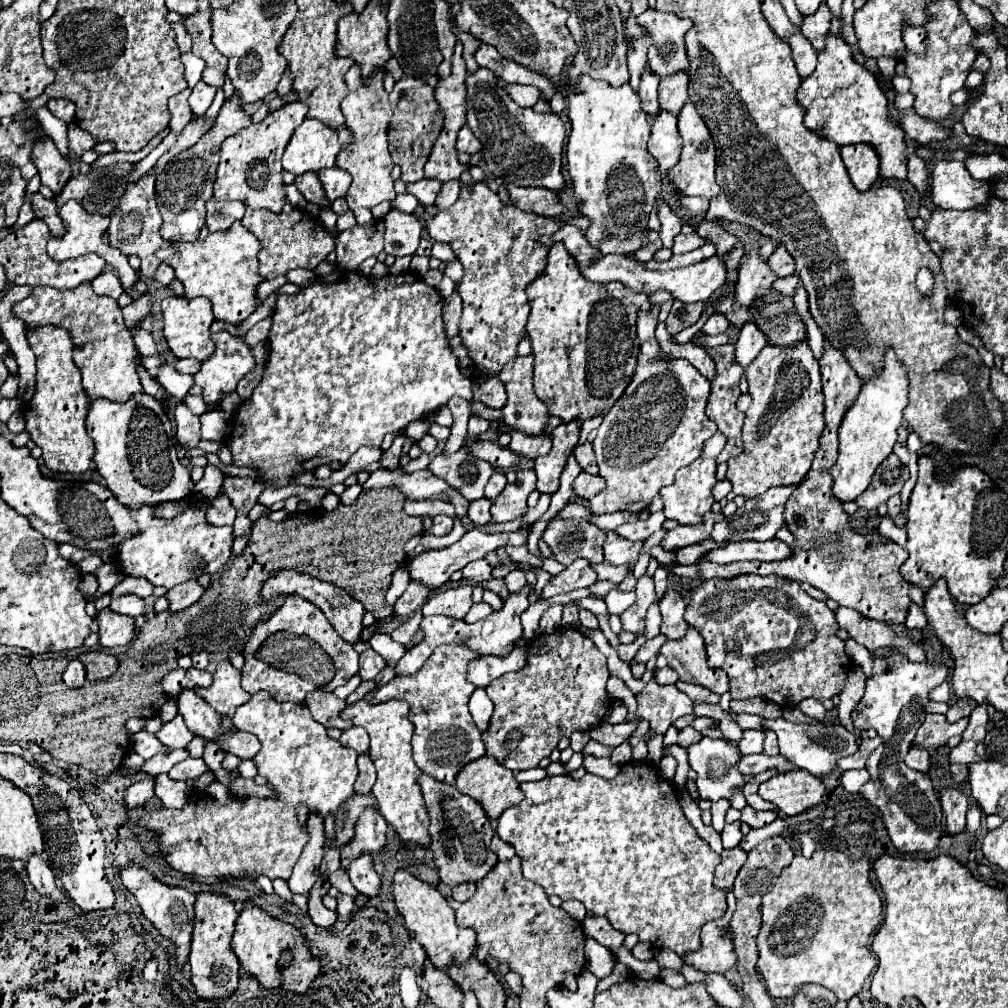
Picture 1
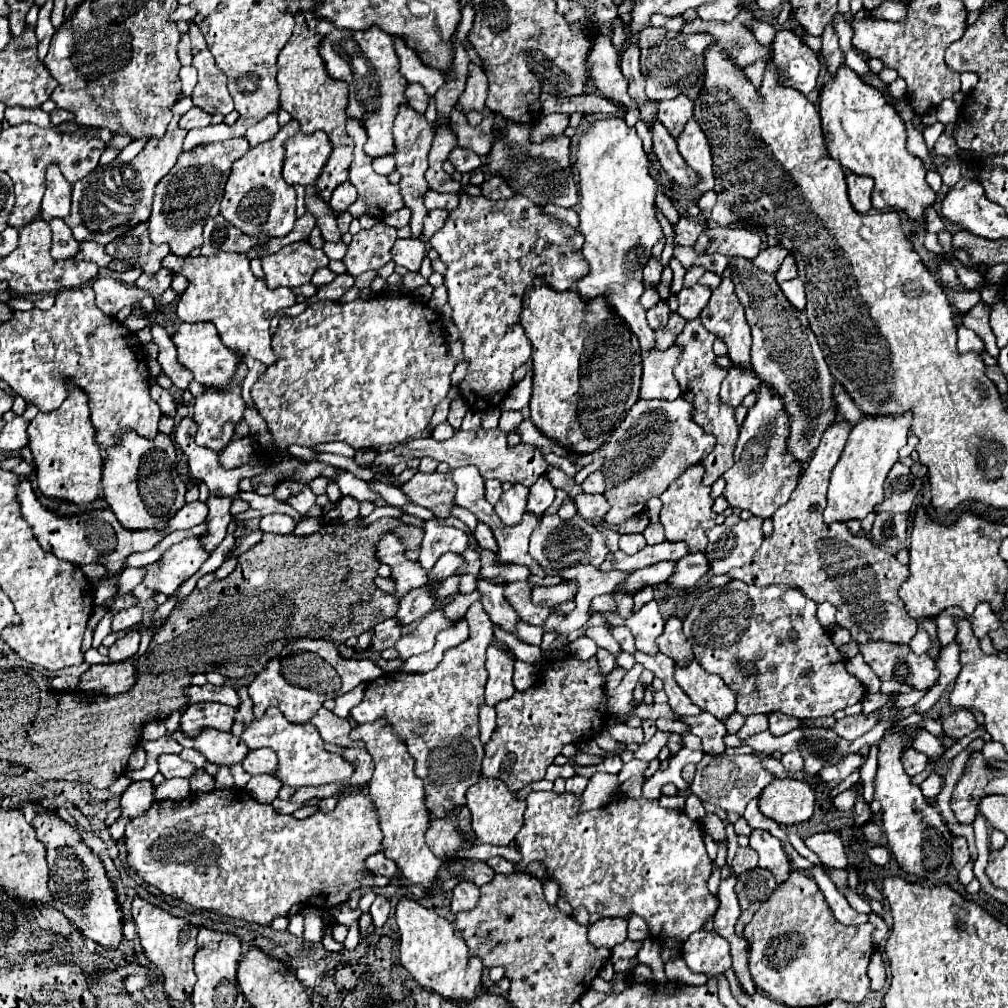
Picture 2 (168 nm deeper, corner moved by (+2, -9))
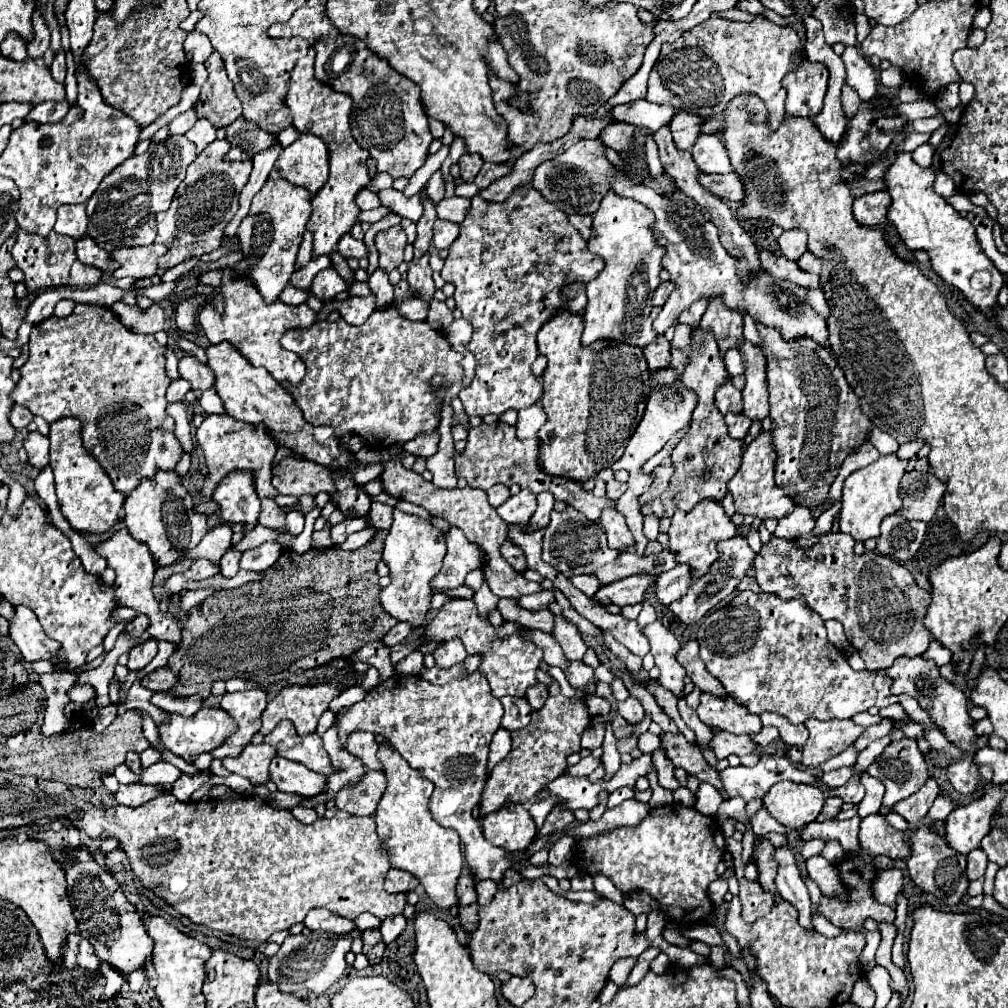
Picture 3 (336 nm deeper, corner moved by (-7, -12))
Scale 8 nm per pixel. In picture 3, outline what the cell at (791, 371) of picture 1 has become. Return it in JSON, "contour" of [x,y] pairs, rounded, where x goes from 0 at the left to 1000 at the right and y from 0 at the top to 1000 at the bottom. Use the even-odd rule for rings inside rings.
{"contour":[[[755,428],[747,439],[739,443],[737,459],[731,467],[731,471],[723,477],[723,489],[729,495],[729,507],[735,511],[747,511],[755,517],[759,515],[775,515],[783,511],[789,505],[789,497],[781,491],[773,495],[773,483],[769,481],[769,463],[771,463],[771,451],[767,443],[767,430]]]}

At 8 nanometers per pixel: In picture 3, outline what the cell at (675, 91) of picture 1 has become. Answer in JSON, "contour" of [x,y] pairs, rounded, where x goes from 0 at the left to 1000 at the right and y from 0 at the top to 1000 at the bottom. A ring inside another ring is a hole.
{"contour":[[[672,110],[670,118],[666,120],[666,132],[668,140],[674,148],[686,148],[686,144],[691,140],[695,126],[697,126],[697,116],[688,114],[684,110]]]}

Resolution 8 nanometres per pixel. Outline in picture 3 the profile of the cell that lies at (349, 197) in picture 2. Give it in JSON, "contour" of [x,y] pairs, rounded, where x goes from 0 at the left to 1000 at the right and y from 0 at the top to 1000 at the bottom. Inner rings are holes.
{"contour":[[[364,186],[354,191],[352,201],[354,201],[356,207],[372,207],[372,205],[378,203],[378,201],[376,201],[376,195],[374,195],[368,188],[364,188]]]}

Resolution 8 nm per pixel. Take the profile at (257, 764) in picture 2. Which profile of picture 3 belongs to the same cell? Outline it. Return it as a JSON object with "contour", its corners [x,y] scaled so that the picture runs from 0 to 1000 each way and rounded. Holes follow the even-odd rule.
{"contour":[[[277,749],[271,751],[267,761],[267,773],[275,779],[277,785],[283,787],[295,787],[301,791],[316,789],[324,777],[320,769],[313,769],[299,757],[293,757],[289,753],[281,753]]]}

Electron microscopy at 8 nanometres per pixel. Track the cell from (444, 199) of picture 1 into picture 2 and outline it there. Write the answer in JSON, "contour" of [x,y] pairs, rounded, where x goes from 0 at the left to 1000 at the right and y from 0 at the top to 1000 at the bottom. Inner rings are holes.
{"contour":[[[429,208],[429,210],[425,210],[425,214],[421,218],[421,234],[427,236],[431,230],[435,230],[440,224],[442,216],[444,216],[444,208]]]}

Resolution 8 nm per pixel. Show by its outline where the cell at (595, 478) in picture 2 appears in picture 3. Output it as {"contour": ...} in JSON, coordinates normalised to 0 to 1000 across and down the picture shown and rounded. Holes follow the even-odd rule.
{"contour":[[[608,475],[602,479],[602,495],[606,497],[612,497],[620,487],[622,487],[622,479],[614,479]]]}

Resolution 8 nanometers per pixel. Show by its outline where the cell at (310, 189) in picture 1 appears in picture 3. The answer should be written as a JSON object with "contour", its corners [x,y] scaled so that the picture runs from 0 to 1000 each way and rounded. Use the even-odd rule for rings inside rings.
{"contour":[[[342,231],[340,237],[336,239],[336,245],[334,249],[340,253],[340,255],[352,255],[352,257],[358,257],[358,255],[364,255],[364,247],[360,243],[360,239],[354,239],[348,235],[348,231]]]}

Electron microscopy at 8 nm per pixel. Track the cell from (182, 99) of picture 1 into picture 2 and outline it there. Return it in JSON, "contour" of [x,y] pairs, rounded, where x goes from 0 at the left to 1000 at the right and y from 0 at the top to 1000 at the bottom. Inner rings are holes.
{"contour":[[[173,115],[165,133],[159,139],[147,141],[133,159],[125,163],[121,159],[113,159],[105,165],[97,165],[83,179],[71,185],[71,210],[65,216],[65,222],[71,226],[71,232],[77,240],[91,238],[105,244],[129,230],[133,222],[141,222],[147,218],[153,187],[157,179],[161,179],[175,163],[175,157],[181,151],[181,141],[187,133],[185,129],[177,127],[177,119],[179,115]]]}

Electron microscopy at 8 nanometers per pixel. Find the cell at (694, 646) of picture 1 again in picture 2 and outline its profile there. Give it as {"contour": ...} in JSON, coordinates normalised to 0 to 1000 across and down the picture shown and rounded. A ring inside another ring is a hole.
{"contour":[[[688,655],[681,663],[671,661],[669,669],[673,681],[685,690],[685,694],[696,704],[718,716],[730,706],[730,690],[710,669],[700,669],[698,663]]]}

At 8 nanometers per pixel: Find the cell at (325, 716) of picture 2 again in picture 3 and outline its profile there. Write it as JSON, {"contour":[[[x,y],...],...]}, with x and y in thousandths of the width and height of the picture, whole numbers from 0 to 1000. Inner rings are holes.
{"contour":[[[350,725],[344,731],[344,745],[354,749],[364,763],[378,763],[378,757],[374,753],[374,735],[370,727],[362,725]]]}

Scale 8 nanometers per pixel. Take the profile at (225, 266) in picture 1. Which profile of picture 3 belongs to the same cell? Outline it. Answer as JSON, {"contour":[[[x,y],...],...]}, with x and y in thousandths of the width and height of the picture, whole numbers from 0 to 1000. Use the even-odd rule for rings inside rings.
{"contour":[[[221,267],[221,279],[217,287],[223,301],[221,311],[217,311],[209,301],[205,301],[195,313],[205,336],[209,340],[227,338],[253,364],[263,364],[273,378],[285,376],[289,380],[297,380],[303,372],[303,360],[299,358],[297,352],[281,346],[277,336],[285,326],[307,324],[313,318],[313,309],[303,301],[291,305],[281,301],[279,297],[273,297],[271,301],[263,301],[257,289],[253,289],[253,281],[249,281],[249,277],[243,277],[243,273],[233,273],[231,267]]]}

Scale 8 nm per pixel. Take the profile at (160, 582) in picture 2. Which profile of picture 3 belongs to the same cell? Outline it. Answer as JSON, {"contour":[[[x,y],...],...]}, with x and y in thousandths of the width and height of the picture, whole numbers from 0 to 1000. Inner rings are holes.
{"contour":[[[195,555],[191,557],[191,561],[182,568],[182,572],[186,576],[201,576],[205,572],[211,572],[213,568],[217,568],[217,563],[213,563],[209,557],[205,555]]]}

